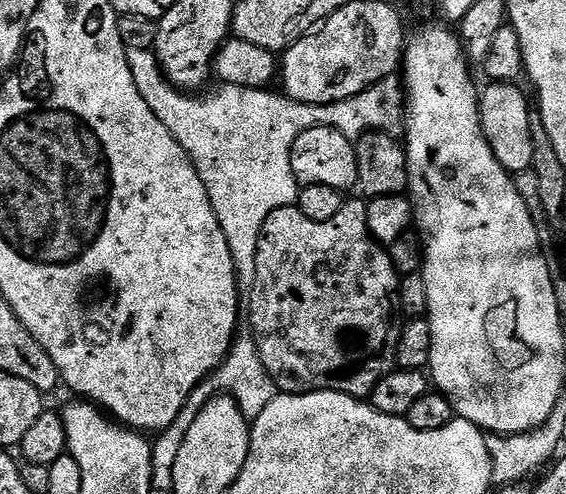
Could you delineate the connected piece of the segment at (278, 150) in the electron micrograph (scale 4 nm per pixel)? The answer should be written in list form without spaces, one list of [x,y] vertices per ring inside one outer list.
[[[132,48],[126,51],[128,68],[132,68],[132,80],[136,80],[136,88],[140,96],[144,96],[144,104],[156,112],[156,120],[172,132],[172,136],[184,148],[196,168],[204,188],[208,192],[208,200],[212,200],[212,208],[216,212],[216,220],[220,220],[220,228],[224,228],[224,236],[228,240],[228,252],[232,252],[234,271],[238,273],[239,291],[249,291],[256,280],[256,244],[260,244],[260,228],[264,228],[264,220],[285,206],[295,205],[300,189],[292,172],[292,148],[296,140],[304,132],[314,126],[330,126],[338,130],[344,137],[357,140],[364,134],[394,134],[401,131],[406,116],[406,95],[401,77],[385,78],[372,88],[352,96],[348,100],[340,100],[336,104],[317,106],[304,104],[286,97],[281,92],[269,94],[269,89],[244,88],[243,86],[219,85],[219,90],[211,94],[191,96],[187,91],[179,90],[166,79],[162,65],[158,63],[158,55],[153,50]]]

